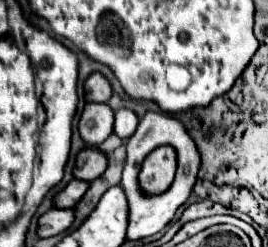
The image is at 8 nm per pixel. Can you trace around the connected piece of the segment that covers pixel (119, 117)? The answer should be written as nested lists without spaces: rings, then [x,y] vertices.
[[[123,107],[123,109],[115,111],[113,135],[121,137],[121,139],[125,141],[127,137],[131,137],[131,133],[135,133],[135,129],[137,129],[137,123],[139,123],[137,115],[135,115],[131,109],[125,109],[125,107]]]

